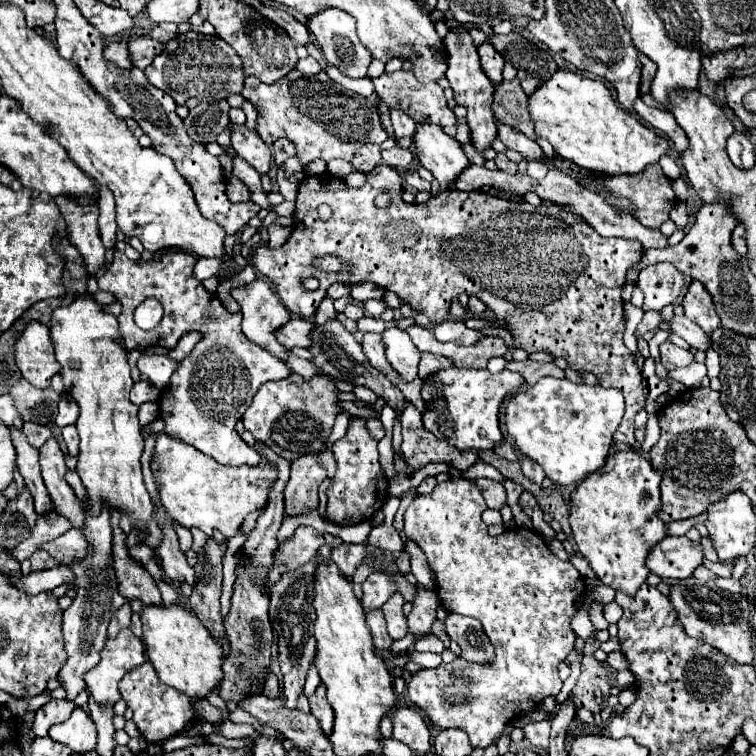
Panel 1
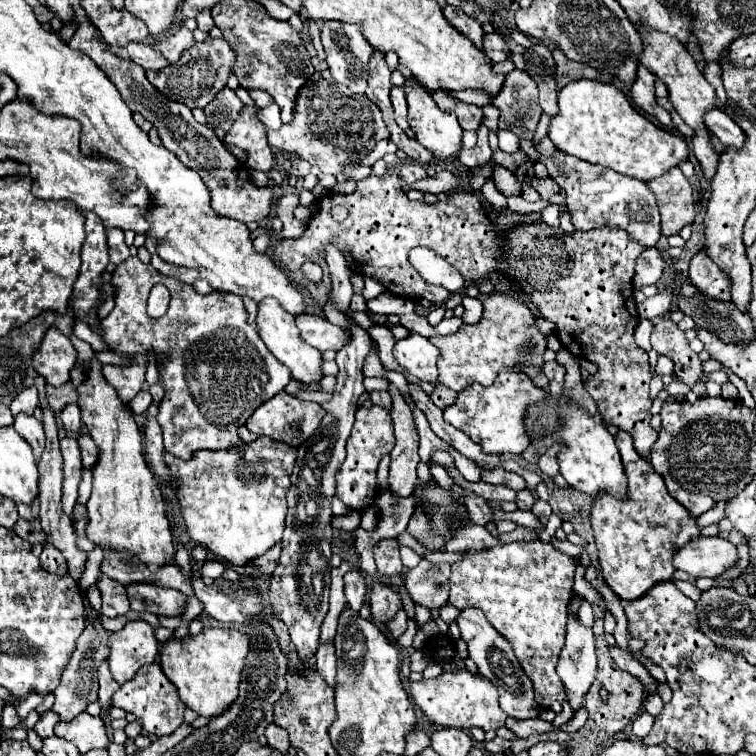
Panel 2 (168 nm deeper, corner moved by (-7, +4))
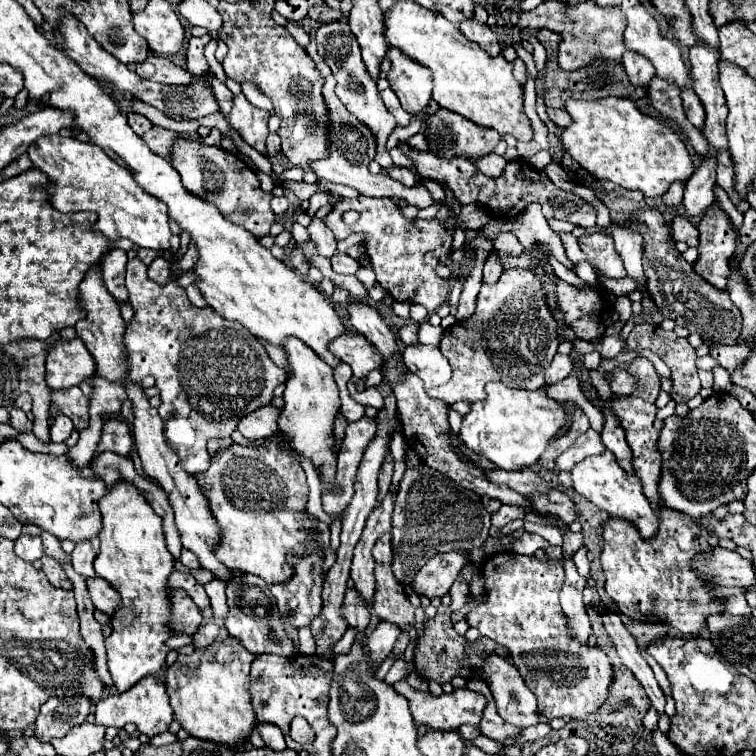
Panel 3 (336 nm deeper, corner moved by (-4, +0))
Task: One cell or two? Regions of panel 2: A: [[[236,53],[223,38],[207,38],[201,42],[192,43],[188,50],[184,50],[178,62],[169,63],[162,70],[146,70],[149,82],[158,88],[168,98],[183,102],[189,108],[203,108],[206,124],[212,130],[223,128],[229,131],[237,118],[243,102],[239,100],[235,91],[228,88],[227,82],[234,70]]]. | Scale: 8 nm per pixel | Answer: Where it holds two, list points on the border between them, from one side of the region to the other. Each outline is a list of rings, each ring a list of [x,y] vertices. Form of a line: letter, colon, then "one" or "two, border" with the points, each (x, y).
A: two, border (225, 85), (214, 96), (204, 108)

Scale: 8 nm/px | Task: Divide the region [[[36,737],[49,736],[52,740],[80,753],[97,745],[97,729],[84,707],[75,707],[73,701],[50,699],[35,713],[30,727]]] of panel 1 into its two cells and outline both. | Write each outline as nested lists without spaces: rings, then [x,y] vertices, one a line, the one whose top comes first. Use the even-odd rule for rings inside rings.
[[[50,699],[36,711],[35,720],[30,727],[32,732],[38,738],[49,736],[50,727],[68,720],[74,708],[73,701]]]
[[[75,707],[70,718],[50,727],[49,738],[80,753],[93,750],[97,745],[97,729],[84,707]]]

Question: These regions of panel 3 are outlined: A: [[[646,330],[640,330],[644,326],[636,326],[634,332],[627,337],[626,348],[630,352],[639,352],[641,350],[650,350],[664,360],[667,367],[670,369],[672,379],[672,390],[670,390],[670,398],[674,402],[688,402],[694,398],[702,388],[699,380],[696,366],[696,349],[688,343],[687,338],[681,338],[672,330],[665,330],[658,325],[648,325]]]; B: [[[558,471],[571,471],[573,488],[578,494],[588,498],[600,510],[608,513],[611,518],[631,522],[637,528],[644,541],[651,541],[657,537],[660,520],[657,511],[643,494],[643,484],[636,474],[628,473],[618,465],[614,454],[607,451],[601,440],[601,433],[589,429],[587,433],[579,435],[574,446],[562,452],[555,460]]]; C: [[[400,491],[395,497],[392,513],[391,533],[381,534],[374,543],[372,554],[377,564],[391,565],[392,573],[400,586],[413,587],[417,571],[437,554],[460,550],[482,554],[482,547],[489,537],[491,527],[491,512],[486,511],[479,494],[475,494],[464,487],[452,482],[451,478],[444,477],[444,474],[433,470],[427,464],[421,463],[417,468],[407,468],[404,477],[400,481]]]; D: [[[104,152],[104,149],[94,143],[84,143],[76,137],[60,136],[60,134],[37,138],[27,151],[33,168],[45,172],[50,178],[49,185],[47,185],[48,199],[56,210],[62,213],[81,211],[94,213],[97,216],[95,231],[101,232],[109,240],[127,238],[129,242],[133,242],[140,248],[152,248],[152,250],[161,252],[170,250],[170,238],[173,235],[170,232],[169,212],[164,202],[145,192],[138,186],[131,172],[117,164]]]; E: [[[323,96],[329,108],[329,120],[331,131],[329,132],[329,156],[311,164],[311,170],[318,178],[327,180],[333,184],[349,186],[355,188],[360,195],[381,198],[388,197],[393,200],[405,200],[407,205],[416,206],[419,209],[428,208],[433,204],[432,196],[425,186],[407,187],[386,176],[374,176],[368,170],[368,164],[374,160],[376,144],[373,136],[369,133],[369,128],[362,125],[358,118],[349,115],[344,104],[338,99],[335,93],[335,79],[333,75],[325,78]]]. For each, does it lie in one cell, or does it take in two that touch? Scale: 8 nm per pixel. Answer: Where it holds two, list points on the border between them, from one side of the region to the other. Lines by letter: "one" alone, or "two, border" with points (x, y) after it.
A: one
B: two, border (607, 451), (586, 456), (571, 471)
C: two, border (391, 533), (391, 549), (391, 565)
D: one
E: one

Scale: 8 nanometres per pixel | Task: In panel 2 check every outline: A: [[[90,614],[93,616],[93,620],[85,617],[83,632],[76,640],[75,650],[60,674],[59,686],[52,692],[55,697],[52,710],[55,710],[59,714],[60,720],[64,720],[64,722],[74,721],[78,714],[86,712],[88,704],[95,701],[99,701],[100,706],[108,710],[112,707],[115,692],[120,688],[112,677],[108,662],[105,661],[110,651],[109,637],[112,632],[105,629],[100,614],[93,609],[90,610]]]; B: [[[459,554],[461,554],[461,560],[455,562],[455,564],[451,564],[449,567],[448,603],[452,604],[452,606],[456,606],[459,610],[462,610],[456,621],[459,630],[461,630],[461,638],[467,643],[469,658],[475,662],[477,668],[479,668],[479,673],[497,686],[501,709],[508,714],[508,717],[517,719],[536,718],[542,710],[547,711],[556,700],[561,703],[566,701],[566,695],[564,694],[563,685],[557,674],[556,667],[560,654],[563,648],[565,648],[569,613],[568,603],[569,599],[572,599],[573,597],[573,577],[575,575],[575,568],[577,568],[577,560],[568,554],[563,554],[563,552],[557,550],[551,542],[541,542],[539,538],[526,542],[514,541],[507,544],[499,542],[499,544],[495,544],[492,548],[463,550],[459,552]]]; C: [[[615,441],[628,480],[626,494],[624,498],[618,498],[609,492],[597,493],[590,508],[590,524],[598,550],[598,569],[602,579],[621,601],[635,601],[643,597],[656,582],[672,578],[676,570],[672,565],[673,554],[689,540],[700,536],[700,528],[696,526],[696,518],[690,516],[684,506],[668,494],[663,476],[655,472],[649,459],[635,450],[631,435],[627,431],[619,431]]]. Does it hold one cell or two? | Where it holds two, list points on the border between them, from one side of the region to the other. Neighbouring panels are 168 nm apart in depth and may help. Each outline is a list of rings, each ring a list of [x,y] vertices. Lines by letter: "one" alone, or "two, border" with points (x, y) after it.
A: two, border (104, 660), (96, 669), (98, 700)
B: two, border (462, 610), (469, 606), (477, 607), (506, 639), (532, 684), (534, 701), (541, 710)
C: one

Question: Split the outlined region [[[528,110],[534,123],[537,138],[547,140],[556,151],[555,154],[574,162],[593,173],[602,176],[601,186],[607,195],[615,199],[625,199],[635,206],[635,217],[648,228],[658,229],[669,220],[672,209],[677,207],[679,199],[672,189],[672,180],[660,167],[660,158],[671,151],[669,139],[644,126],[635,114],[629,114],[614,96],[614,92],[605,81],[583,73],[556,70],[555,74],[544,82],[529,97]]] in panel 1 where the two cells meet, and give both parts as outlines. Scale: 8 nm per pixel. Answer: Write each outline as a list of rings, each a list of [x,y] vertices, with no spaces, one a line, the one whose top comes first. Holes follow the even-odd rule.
[[[567,69],[556,70],[555,74],[529,97],[528,110],[537,138],[547,140],[554,147],[555,154],[561,158],[572,161],[585,170],[599,173],[601,176],[644,172],[647,166],[659,163],[660,158],[671,151],[669,139],[644,126],[635,114],[629,114],[618,103],[612,88],[605,81],[583,73]]]
[[[659,163],[647,166],[644,172],[621,176],[602,176],[601,186],[607,195],[615,199],[625,199],[635,206],[635,217],[648,228],[658,229],[669,220],[672,209],[677,207],[679,199],[672,189],[672,180],[665,174]]]

